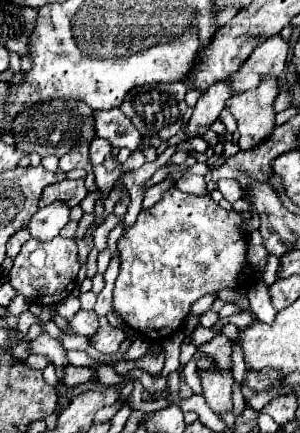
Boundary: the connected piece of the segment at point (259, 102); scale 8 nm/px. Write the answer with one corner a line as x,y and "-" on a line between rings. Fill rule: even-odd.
266,77
254,91
238,93
226,103
226,109
234,115
238,123
238,147
240,149
254,149
260,143
264,143
276,123
276,111
274,111
274,99
278,95
278,81
276,77

